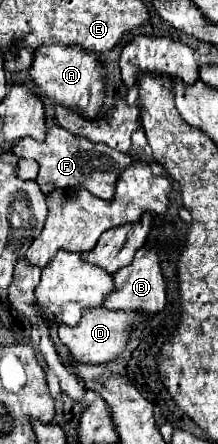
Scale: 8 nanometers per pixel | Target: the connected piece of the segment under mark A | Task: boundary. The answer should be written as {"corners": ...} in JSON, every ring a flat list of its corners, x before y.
{"corners":[[43,46,35,50,33,64,29,68,31,80,37,86,39,92,55,100,57,104,80,112,90,120,97,118,97,112,103,104,105,92,103,92,103,82,105,82,105,70,97,62,97,56,81,50,81,48,67,48,67,46]]}

